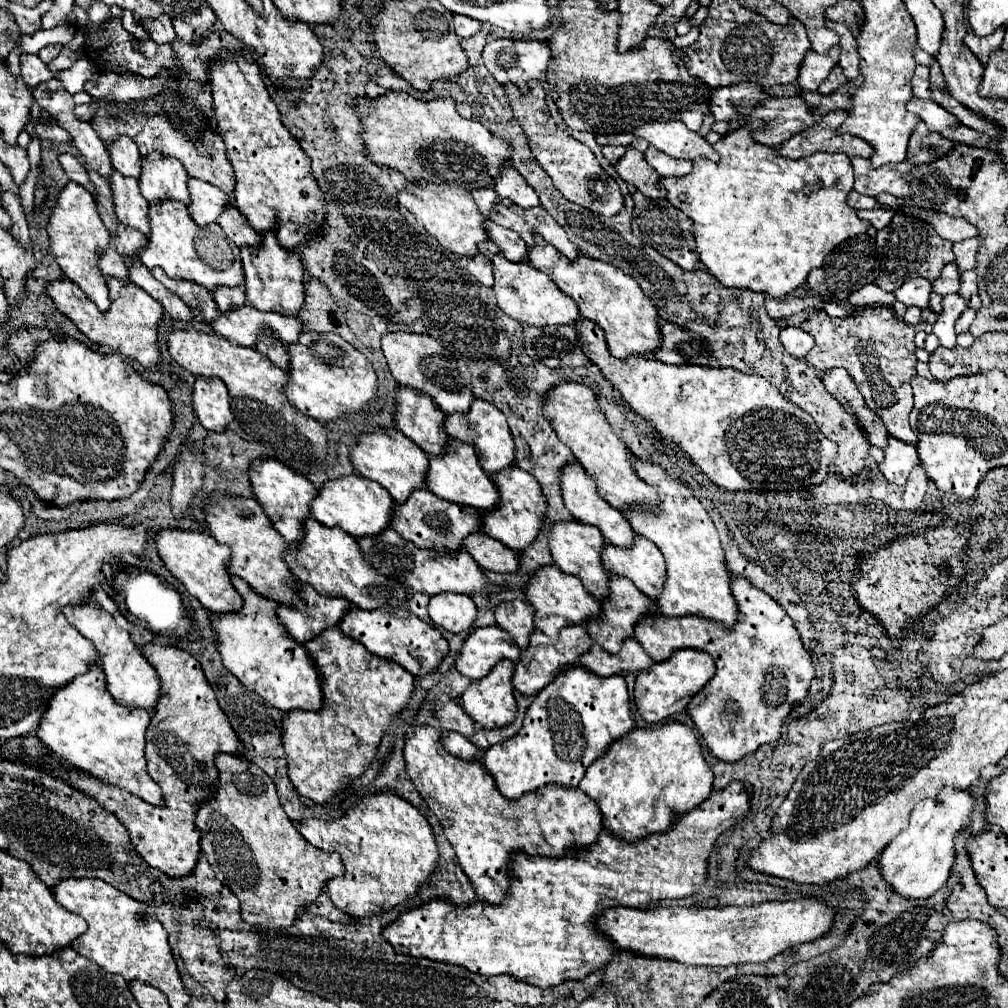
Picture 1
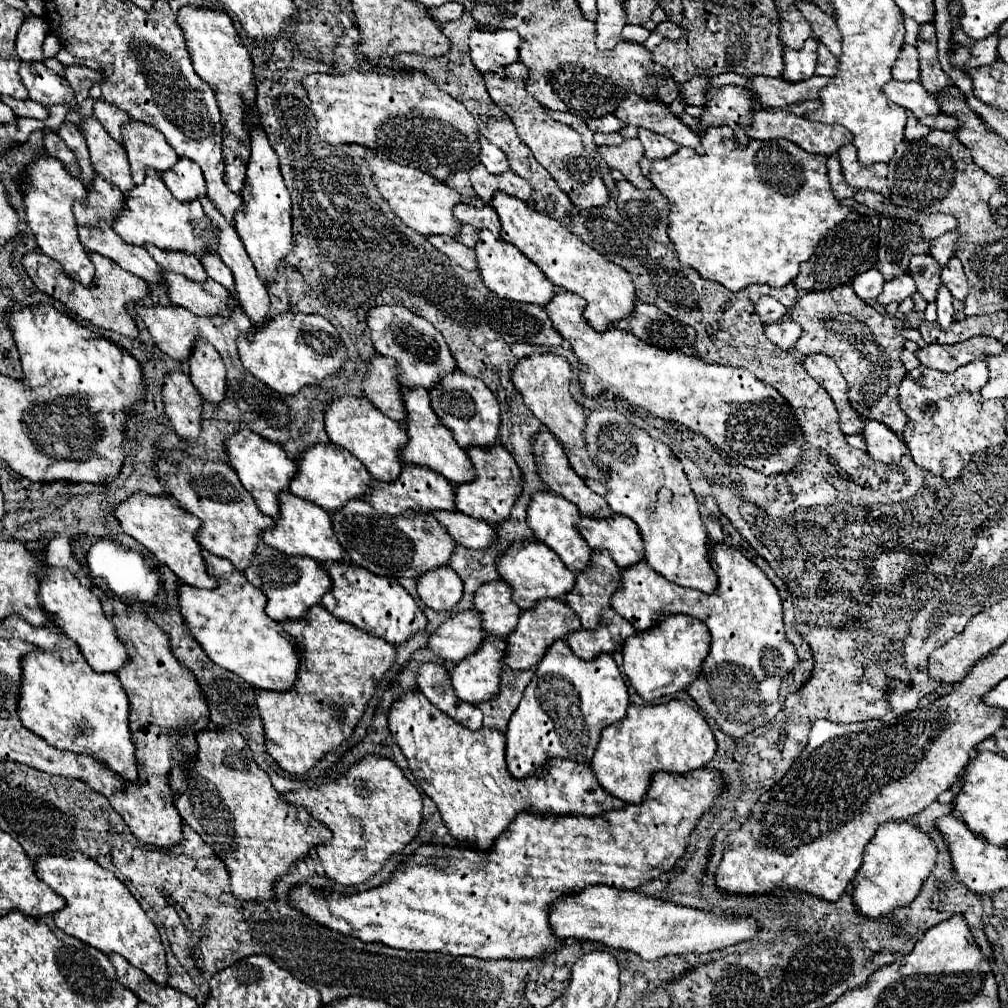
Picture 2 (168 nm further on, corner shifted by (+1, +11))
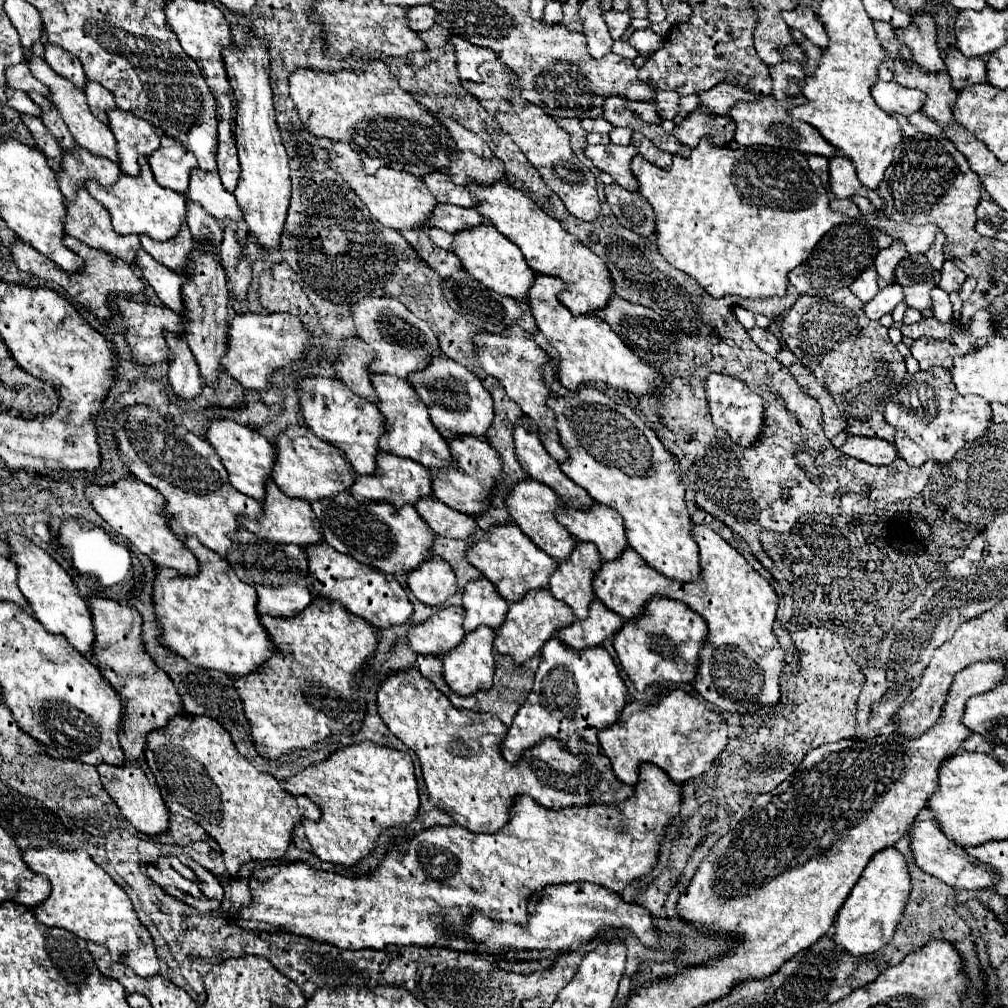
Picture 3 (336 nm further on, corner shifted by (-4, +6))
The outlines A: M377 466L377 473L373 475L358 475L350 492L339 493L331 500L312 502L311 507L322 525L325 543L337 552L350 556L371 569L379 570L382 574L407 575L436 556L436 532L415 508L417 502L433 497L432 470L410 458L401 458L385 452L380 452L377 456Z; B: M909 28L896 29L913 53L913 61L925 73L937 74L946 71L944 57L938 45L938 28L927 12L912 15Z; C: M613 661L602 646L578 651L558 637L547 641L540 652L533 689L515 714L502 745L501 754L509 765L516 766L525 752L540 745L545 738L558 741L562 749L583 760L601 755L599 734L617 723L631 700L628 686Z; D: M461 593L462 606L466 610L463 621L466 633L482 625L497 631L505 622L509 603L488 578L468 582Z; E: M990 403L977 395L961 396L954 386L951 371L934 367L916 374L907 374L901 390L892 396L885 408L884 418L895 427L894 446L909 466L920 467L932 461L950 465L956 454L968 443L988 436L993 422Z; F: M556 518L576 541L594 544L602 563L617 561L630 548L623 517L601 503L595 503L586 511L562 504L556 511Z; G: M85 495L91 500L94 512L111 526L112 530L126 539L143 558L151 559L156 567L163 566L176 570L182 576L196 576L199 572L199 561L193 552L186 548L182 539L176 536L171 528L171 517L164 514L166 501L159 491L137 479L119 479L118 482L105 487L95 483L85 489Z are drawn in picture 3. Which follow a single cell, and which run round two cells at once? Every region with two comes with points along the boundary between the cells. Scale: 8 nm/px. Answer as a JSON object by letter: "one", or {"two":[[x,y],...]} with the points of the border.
{"A":{"two":[[348,492],[358,501],[385,501],[397,509],[405,504],[414,505]]},"B":"one","C":"one","D":"one","E":"one","F":"one","G":"one"}

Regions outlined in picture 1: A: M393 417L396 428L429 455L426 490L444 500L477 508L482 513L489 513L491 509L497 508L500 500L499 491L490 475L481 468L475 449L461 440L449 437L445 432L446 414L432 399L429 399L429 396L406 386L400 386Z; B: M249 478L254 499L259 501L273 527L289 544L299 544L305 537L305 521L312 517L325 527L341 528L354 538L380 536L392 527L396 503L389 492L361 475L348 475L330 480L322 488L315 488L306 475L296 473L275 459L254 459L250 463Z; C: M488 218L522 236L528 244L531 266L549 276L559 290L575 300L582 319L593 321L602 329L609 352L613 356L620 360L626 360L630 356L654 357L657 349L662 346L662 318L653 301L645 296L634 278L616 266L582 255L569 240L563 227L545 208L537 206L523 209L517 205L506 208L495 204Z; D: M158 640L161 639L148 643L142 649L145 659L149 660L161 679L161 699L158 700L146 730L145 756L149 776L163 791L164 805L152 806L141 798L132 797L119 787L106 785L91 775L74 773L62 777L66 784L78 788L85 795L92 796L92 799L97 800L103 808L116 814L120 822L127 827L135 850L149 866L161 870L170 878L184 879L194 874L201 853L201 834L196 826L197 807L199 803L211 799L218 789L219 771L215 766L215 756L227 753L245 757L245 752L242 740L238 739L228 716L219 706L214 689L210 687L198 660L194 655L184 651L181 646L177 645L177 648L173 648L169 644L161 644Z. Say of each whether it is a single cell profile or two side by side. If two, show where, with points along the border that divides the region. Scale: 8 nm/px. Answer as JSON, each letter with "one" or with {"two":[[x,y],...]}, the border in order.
{"A":{"two":[[450,437],[441,453],[429,457]]},"B":{"two":[[319,489],[310,502],[311,516]]},"C":{"two":[[528,249],[533,246],[534,239],[538,235],[570,260],[581,256]]},"D":"one"}

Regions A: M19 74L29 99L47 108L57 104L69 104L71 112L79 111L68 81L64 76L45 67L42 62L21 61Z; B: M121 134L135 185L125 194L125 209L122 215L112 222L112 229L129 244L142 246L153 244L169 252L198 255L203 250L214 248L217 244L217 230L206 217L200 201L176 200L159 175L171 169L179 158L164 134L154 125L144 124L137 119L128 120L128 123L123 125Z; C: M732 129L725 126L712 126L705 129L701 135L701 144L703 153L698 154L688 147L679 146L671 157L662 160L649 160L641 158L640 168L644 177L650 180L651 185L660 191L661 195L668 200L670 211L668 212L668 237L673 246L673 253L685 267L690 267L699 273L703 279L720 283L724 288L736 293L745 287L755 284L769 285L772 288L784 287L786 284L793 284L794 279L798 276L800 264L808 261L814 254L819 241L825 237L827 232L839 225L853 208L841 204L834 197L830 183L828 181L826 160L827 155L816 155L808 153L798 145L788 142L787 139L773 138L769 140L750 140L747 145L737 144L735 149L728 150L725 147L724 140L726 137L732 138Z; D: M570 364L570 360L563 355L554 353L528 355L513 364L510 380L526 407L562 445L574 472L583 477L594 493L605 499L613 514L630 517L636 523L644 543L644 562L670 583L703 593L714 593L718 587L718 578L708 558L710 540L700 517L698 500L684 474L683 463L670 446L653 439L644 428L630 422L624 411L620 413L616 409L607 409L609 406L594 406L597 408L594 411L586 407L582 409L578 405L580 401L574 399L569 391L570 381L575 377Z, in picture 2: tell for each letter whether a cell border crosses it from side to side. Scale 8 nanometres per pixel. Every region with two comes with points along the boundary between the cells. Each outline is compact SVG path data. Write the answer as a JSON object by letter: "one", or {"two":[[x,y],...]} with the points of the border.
{"A":"one","B":{"two":[[158,173],[153,168],[148,167],[144,171],[143,180],[135,184]]},"C":"one","D":{"two":[[587,409],[582,440],[590,457],[600,466],[605,474],[598,478],[583,478]]}}

